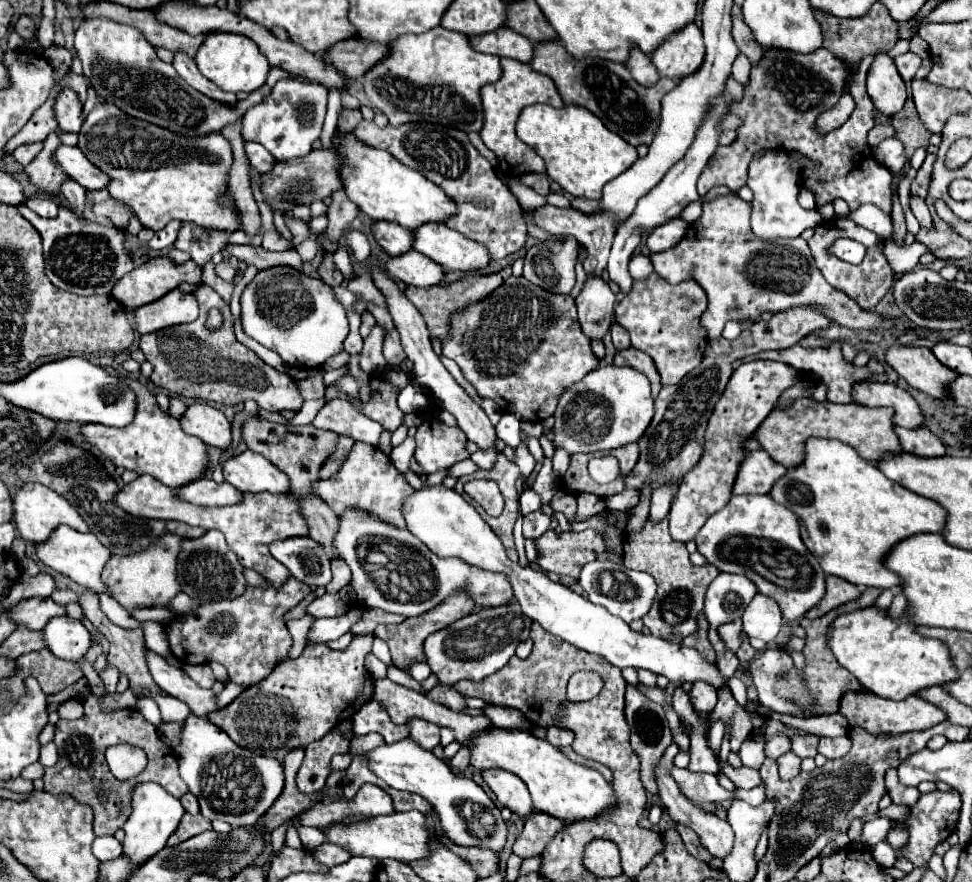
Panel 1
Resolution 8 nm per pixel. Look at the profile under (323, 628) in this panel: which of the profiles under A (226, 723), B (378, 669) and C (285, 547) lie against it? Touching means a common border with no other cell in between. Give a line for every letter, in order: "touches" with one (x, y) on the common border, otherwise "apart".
A: touches (316, 642)
B: apart
C: apart

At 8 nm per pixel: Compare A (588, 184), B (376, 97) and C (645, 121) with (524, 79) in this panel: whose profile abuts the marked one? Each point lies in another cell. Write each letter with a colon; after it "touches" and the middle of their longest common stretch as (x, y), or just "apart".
A: touches (525, 142)
B: touches (483, 87)
C: touches (551, 80)

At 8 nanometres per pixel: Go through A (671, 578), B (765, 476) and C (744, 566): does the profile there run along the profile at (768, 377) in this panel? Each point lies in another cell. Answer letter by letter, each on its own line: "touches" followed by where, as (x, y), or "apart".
A: touches (670, 534)
B: touches (737, 471)
C: touches (713, 514)

